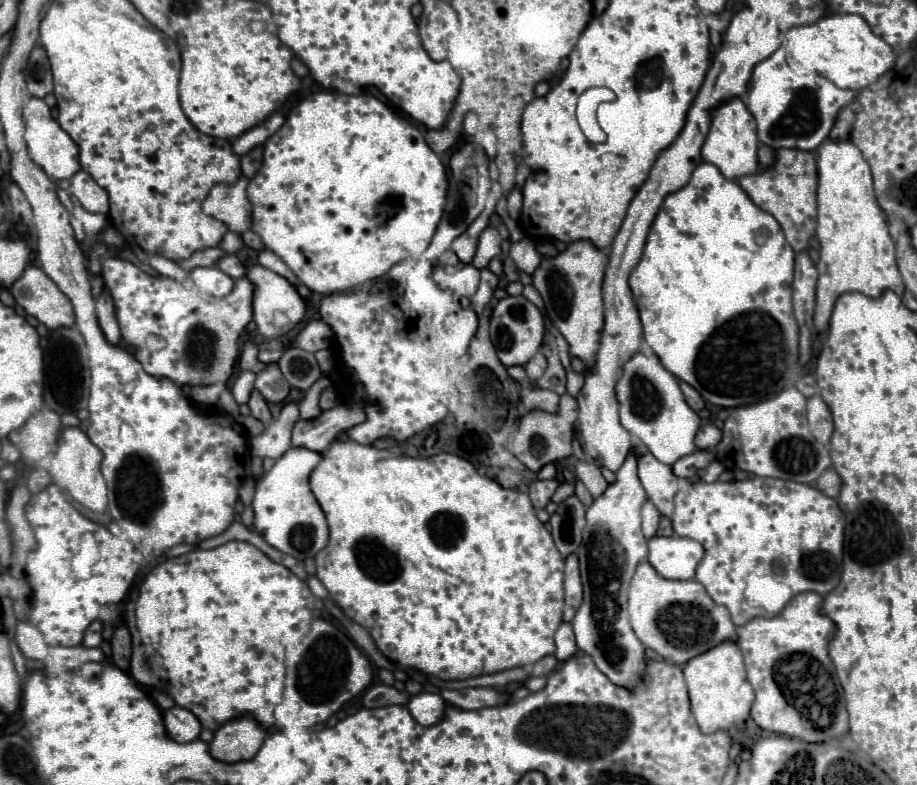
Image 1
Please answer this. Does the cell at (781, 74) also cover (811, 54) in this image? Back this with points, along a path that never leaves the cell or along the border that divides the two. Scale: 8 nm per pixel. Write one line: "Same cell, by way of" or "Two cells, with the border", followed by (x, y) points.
Two cells, with the border (783, 50), (785, 51), (785, 61), (787, 61), (789, 69), (795, 71), (797, 75), (805, 75), (809, 71), (819, 73)

